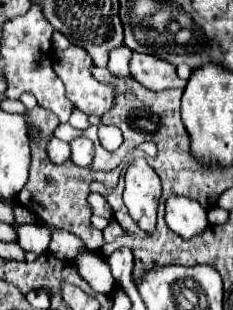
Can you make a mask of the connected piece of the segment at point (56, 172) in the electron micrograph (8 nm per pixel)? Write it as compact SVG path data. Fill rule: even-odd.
M33 107L33 109L29 109L29 111L27 111L25 121L27 121L29 125L33 125L33 127L39 131L39 137L33 137L33 135L29 133L29 137L31 137L31 155L33 155L33 163L31 163L29 183L27 183L27 185L23 187L23 191L17 195L17 203L19 203L19 205L23 205L23 207L31 209L31 211L35 213L35 217L39 217L39 221L41 221L41 223L45 223L45 225L49 225L51 229L65 229L65 231L69 231L69 233L77 235L89 250L101 250L104 245L103 231L95 229L95 227L91 225L91 215L93 215L93 211L91 209L91 205L87 203L87 197L89 197L89 193L91 193L89 185L96 181L103 183L108 188L115 188L119 181L118 177L120 176L120 171L114 169L110 172L103 172L93 171L93 169L83 169L83 167L77 167L73 161L65 161L63 165L55 165L55 163L47 157L47 143L49 143L49 139L53 137L53 131L55 131L55 129L57 129L57 125L59 125L57 115L53 115L51 111L45 111L43 107ZM45 177L53 177L53 183L49 183L49 185L47 185Z

